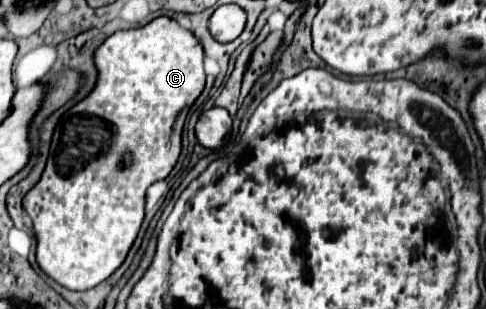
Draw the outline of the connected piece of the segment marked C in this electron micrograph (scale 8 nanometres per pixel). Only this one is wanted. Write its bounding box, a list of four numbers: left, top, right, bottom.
[23,16,205,290]

